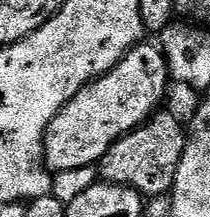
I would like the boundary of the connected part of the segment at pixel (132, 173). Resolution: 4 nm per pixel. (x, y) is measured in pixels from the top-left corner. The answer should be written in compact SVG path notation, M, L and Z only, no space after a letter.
M159 111L143 125L126 133L98 162L96 168L103 182L127 185L147 198L169 194L174 187L174 176L184 155L187 130L170 113Z

